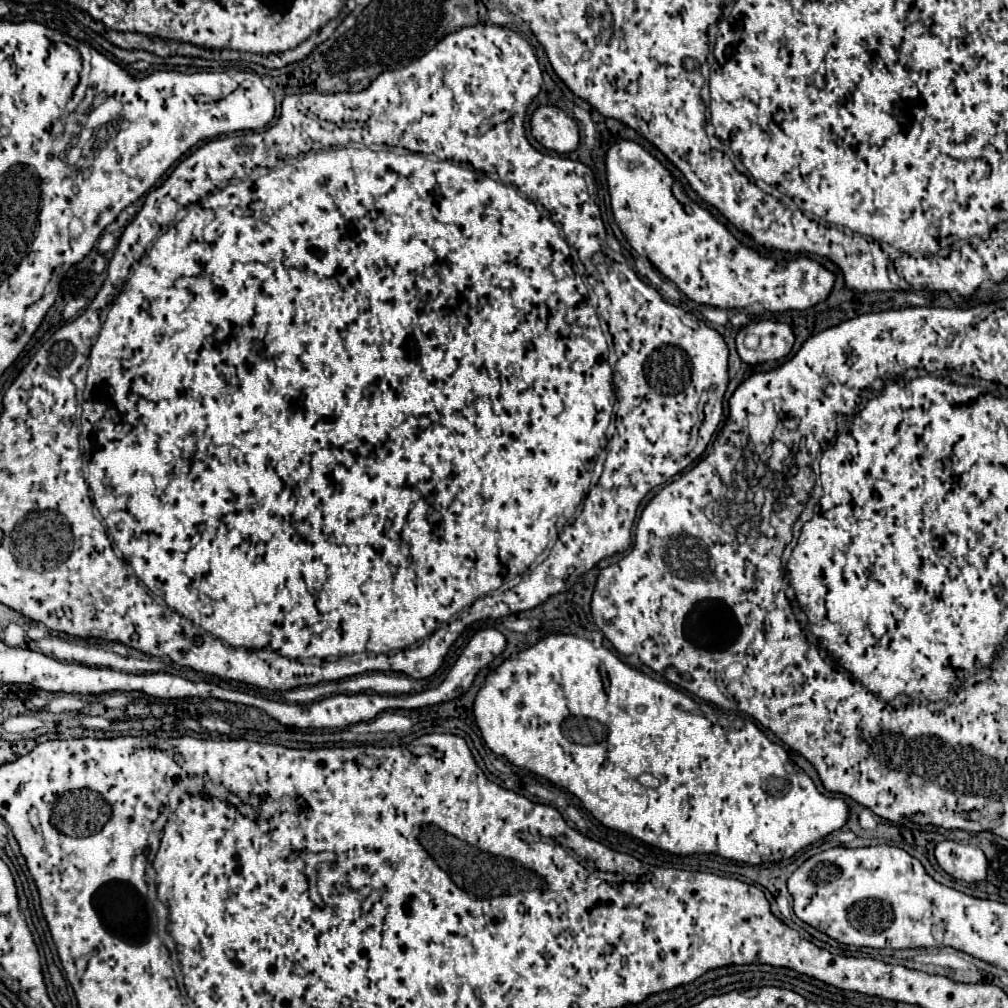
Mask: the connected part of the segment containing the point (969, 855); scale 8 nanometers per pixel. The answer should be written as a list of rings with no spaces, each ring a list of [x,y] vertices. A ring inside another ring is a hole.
[[[944,840],[935,847],[935,857],[941,869],[953,879],[971,883],[987,877],[987,857],[975,845]]]

